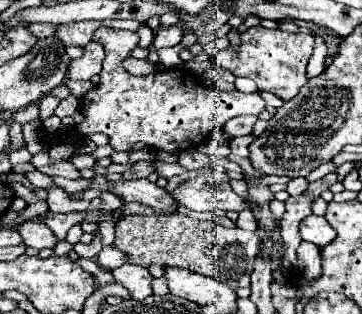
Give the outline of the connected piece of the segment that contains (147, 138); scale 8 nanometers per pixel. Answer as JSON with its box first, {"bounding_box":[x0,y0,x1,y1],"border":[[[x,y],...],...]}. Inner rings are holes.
{"bounding_box":[77,27,265,151],"border":[[[101,27],[95,31],[93,41],[103,43],[107,57],[99,73],[99,85],[81,99],[85,121],[77,125],[77,131],[83,137],[89,137],[95,131],[105,133],[115,151],[131,151],[137,141],[159,151],[183,151],[203,143],[215,127],[225,125],[229,119],[245,113],[259,115],[265,109],[265,101],[259,93],[247,95],[241,91],[225,93],[219,89],[207,89],[185,69],[157,71],[145,77],[129,75],[121,63],[129,57],[129,51],[137,47],[139,37],[135,31]]]}

